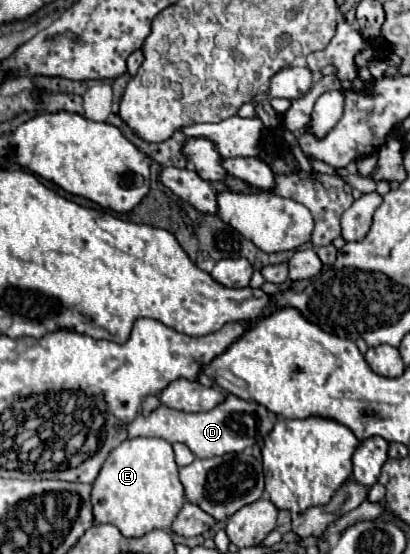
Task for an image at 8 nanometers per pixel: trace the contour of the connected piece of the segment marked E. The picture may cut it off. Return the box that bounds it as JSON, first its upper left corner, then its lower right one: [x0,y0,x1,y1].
[92,438,184,538]

